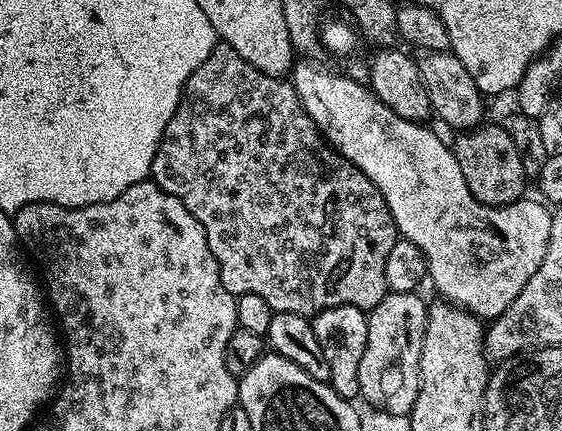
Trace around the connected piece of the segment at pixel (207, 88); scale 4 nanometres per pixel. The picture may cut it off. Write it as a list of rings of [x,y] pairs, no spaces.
[[[217,43],[210,55],[206,55],[206,63],[202,63],[202,67],[198,67],[194,75],[190,75],[190,79],[184,85],[184,97],[186,100],[174,111],[154,155],[150,177],[158,187],[162,187],[162,191],[180,198],[186,211],[190,211],[190,215],[194,215],[194,219],[202,223],[206,239],[210,243],[210,251],[218,263],[222,287],[226,287],[226,291],[230,291],[235,298],[247,293],[262,295],[262,299],[270,303],[273,313],[315,315],[324,309],[339,305],[353,305],[371,311],[390,291],[385,269],[387,256],[398,238],[396,224],[378,187],[370,183],[370,179],[357,165],[347,161],[325,141],[319,127],[312,122],[310,115],[302,107],[291,80],[266,75],[258,71],[258,67],[250,67],[250,63],[246,63],[246,59],[242,59],[242,55],[234,51],[234,47]]]

